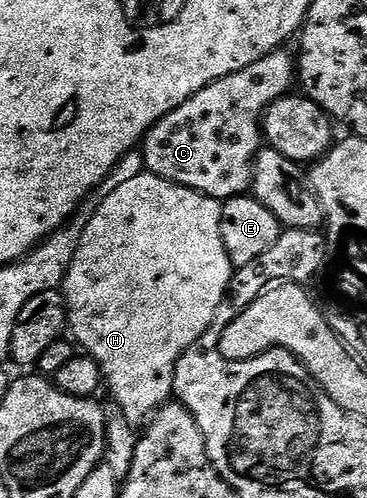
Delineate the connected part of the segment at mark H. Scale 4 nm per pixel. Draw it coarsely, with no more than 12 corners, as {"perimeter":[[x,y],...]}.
{"perimeter":[[106,191],[63,295],[144,425],[222,311],[222,201]]}

